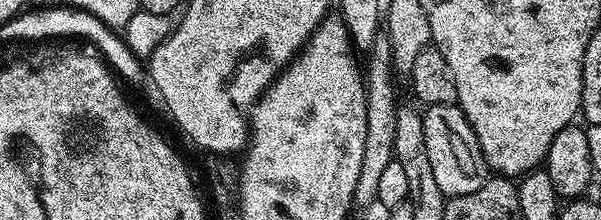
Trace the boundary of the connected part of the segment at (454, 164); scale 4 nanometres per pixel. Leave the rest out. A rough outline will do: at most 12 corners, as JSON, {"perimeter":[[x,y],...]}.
{"perimeter":[[457,103],[422,112],[424,146],[446,197],[488,179],[476,130]]}

